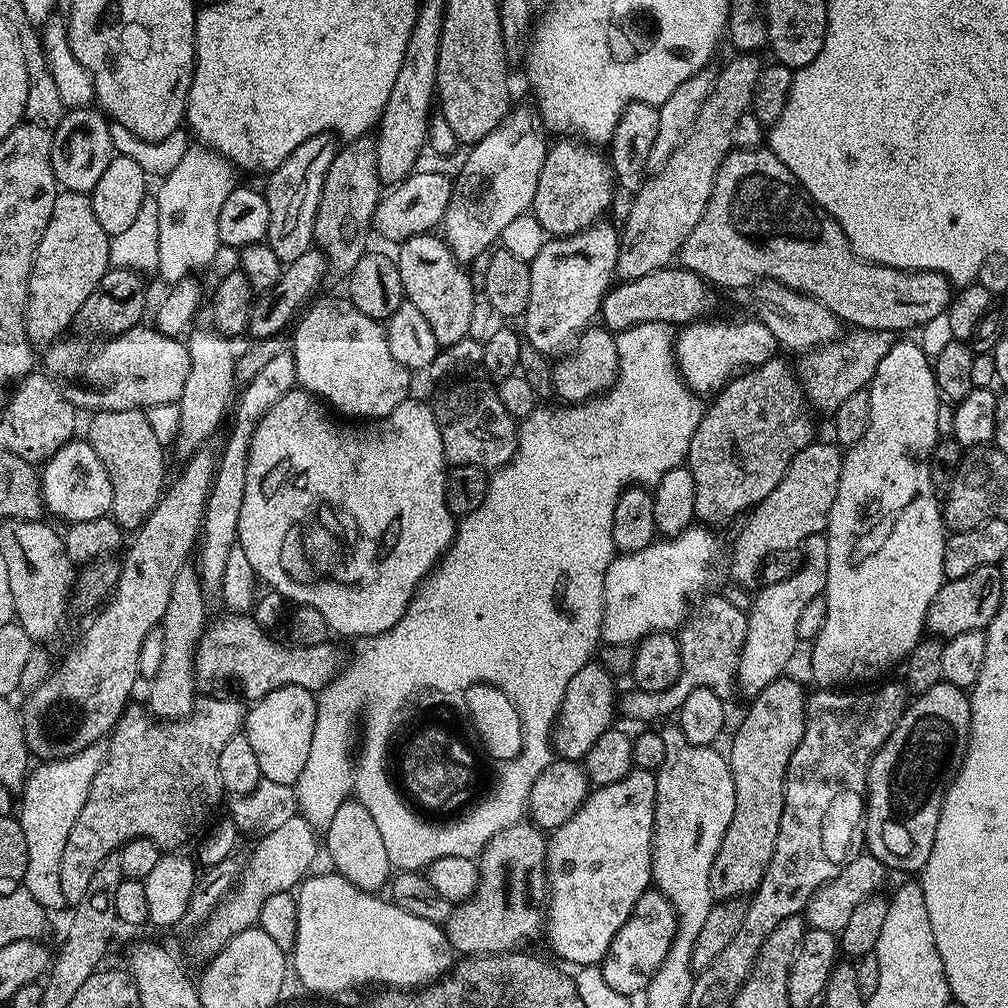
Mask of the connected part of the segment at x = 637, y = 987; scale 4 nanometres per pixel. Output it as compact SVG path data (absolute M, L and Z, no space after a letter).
M644 892L604 956L602 967L606 983L612 989L618 990L618 994L626 994L630 998L636 998L639 992L641 995L662 966L662 962L666 962L675 937L676 912L672 909L672 903L661 892Z

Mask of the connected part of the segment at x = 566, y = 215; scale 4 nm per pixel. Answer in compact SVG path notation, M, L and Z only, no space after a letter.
M560 138L544 154L544 165L538 174L538 190L530 209L549 237L573 236L597 223L612 204L614 173L607 155L599 147L576 138Z

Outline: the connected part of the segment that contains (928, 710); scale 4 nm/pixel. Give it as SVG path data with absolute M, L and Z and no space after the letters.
M941 682L930 686L930 690L919 693L904 709L902 718L894 726L894 730L886 738L886 742L882 742L882 746L874 754L874 758L868 767L868 795L864 805L864 827L862 829L862 840L868 848L867 855L878 858L878 862L884 864L885 869L896 872L913 872L919 874L923 872L926 862L930 858L930 850L934 850L934 834L938 830L938 818L942 814L942 802L944 795L948 789L952 779L956 777L956 771L962 766L965 754L968 753L968 738L970 736L970 706L972 701L969 693L965 689L954 686L947 682Z

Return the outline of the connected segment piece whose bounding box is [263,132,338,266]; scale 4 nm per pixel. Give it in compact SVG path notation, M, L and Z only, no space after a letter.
M323 132L302 142L302 146L298 146L298 150L267 177L268 188L263 189L270 210L266 242L274 254L278 254L281 265L294 263L313 247L314 218L326 182L326 170L330 170L330 162L334 162L337 151L337 137L331 132Z

